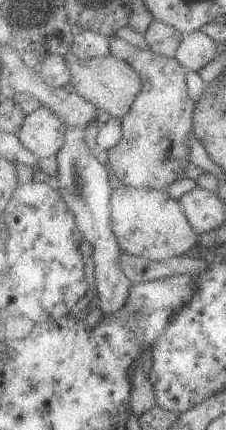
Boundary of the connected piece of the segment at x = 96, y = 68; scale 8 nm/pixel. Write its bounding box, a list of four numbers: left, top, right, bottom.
[68,52,144,118]

